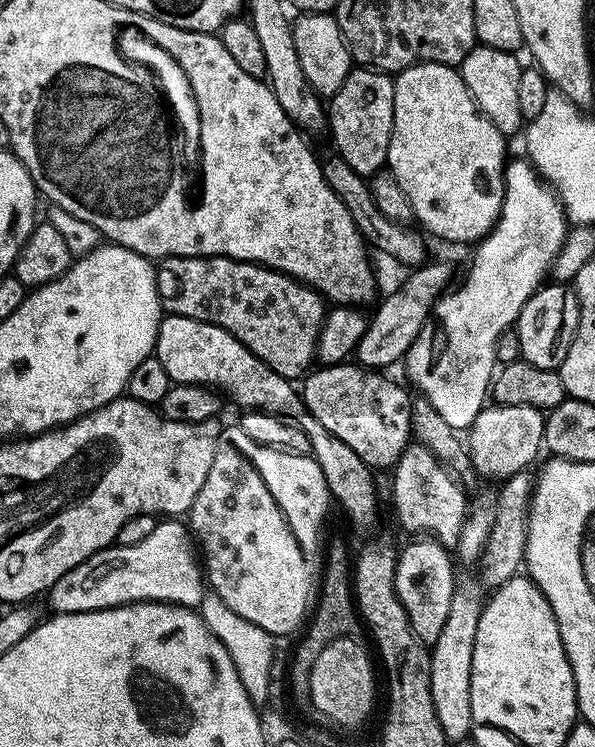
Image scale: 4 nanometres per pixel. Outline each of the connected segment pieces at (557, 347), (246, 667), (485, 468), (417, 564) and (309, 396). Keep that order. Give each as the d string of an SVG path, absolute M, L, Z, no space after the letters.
M548 282L537 288L526 306L522 306L522 314L518 314L514 325L523 360L542 370L560 369L562 358L566 358L570 350L570 342L574 342L574 334L578 334L579 313L578 298L567 283Z
M205 591L199 609L200 617L206 622L210 634L226 646L230 658L234 662L234 670L238 670L238 678L242 678L242 686L246 686L246 694L250 694L252 703L257 706L267 705L269 693L270 666L274 662L277 641L262 626L254 626L254 622L246 622L240 614L234 614L222 598L214 591Z
M493 403L485 406L474 418L471 428L466 432L466 447L468 456L472 460L472 468L477 477L495 482L503 482L510 479L514 474L531 469L532 463L536 460L536 455L544 448L544 421L545 413L534 406L506 406L505 404Z
M412 538L408 545L399 549L396 558L394 586L396 597L408 611L408 621L414 634L421 642L431 646L438 642L438 634L442 634L442 626L446 622L446 614L450 614L450 598L454 598L454 586L458 572L452 569L454 556L431 538Z
M343 362L328 367L320 366L309 371L303 377L303 384L302 399L309 414L318 418L318 422L322 422L322 426L326 426L326 430L331 436L342 438L342 442L346 442L346 446L350 446L350 450L354 450L354 454L358 454L358 458L367 462L369 468L373 470L391 469L399 462L400 455L408 449L408 445L413 439L410 426L412 400L394 381L387 380L379 371L369 370L352 362Z

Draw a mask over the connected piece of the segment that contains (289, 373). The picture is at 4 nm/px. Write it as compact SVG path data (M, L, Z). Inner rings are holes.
M165 256L155 265L155 270L158 298L165 313L210 322L226 330L263 364L270 366L270 370L287 380L299 381L313 367L316 339L326 315L326 301L308 285L272 268L245 260L231 260L228 256Z

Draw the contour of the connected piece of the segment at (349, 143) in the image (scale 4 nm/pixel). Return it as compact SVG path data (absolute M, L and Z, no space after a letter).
M353 67L346 82L326 104L326 128L332 131L335 155L341 156L359 176L371 178L387 165L390 134L394 130L395 79L377 68Z

